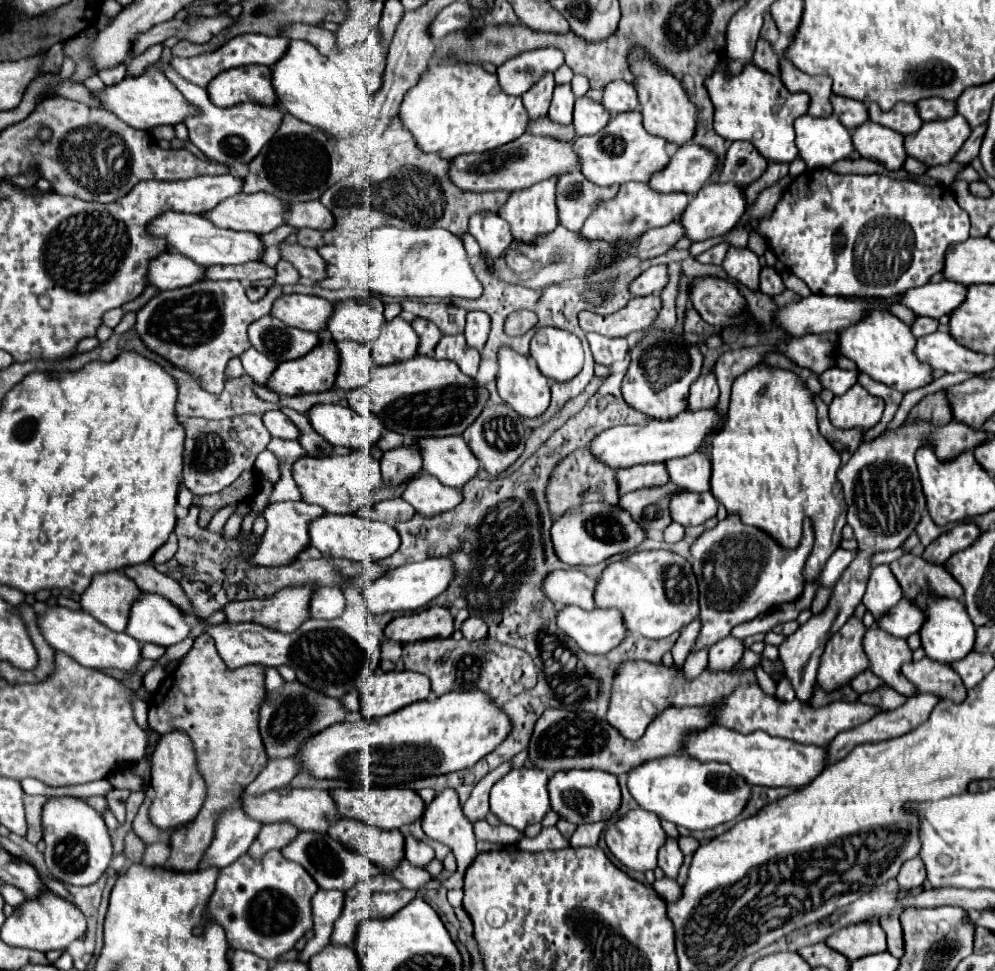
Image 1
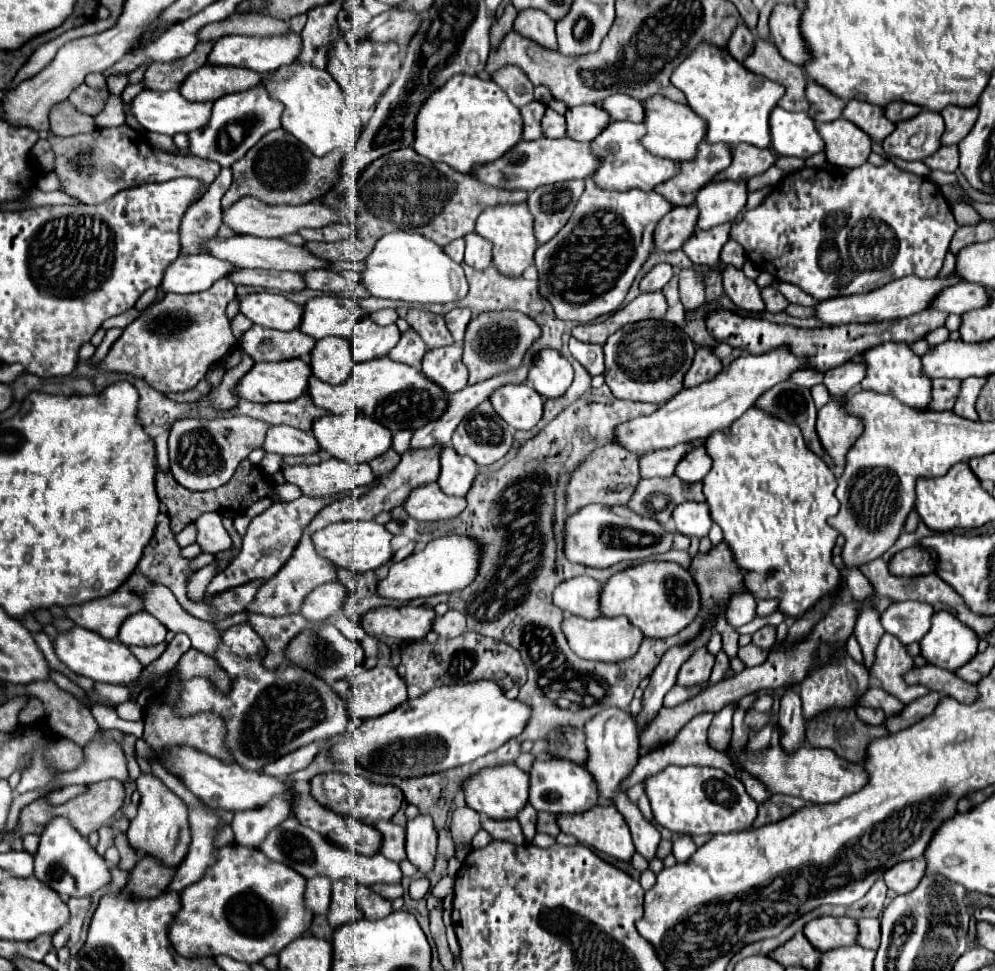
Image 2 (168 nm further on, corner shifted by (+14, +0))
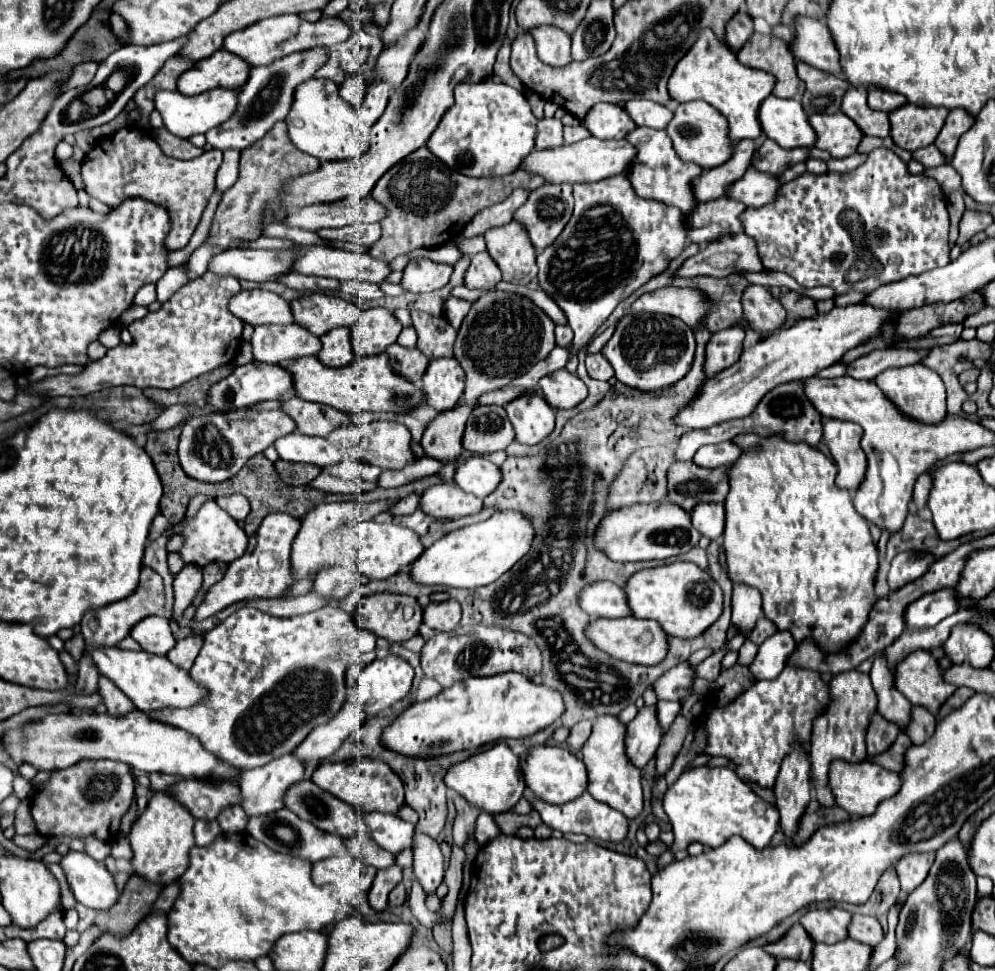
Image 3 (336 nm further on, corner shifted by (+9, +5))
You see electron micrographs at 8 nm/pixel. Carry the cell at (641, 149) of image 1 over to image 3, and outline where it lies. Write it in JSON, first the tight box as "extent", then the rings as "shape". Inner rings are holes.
{"extent":[627,127,703,215],"shape":[[[637,127],[627,135],[627,141],[635,143],[639,147],[639,159],[635,159],[635,167],[631,167],[631,185],[635,187],[635,193],[643,199],[659,201],[669,207],[681,209],[685,215],[691,215],[693,209],[699,205],[699,201],[693,195],[693,179],[703,173],[701,167],[695,167],[695,163],[685,163],[677,157],[671,139],[665,131],[651,131],[647,127]]]}

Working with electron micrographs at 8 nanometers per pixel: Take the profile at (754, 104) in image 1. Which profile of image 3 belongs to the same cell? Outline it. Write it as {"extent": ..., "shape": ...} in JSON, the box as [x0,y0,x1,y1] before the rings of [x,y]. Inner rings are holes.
{"extent":[667,29,775,141],"shape":[[[707,29],[707,31],[701,31],[699,39],[691,45],[691,49],[683,55],[683,59],[679,59],[667,89],[671,99],[677,103],[701,99],[713,105],[721,115],[727,117],[731,139],[739,141],[739,139],[761,137],[757,111],[761,101],[771,95],[773,85],[775,85],[775,79],[771,79],[771,75],[741,65],[737,57],[731,53],[731,49],[723,41],[719,41],[711,29]]]}

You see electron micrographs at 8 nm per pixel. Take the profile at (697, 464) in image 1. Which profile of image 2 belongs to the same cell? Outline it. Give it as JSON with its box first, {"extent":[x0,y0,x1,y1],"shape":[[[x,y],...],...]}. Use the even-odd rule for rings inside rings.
{"extent":[674,446,710,484],"shape":[[[702,446],[688,452],[676,466],[674,476],[678,476],[686,484],[700,482],[710,470],[710,456],[706,456],[706,450]]]}

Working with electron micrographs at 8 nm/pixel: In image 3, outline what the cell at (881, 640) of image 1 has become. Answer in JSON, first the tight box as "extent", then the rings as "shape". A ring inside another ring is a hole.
{"extent":[895,651,957,715],"shape":[[[913,651],[899,663],[895,685],[913,705],[925,707],[933,715],[957,689],[943,679],[943,671],[929,651]]]}

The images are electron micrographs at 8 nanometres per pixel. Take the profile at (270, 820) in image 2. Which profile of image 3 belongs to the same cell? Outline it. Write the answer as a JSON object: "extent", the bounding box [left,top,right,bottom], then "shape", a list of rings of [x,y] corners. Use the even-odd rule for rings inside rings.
{"extent":[241,753,305,817],"shape":[[[291,753],[263,765],[261,769],[243,771],[241,807],[245,813],[253,817],[283,809],[283,795],[287,787],[303,781],[303,767],[305,763]]]}

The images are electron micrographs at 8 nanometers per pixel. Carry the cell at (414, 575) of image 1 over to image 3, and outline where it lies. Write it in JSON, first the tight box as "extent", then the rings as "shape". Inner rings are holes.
{"extent":[411,511,535,589],"shape":[[[501,511],[487,521],[467,525],[437,539],[411,565],[411,575],[423,585],[447,585],[461,589],[475,589],[497,581],[517,561],[521,561],[535,539],[533,521],[521,511]]]}

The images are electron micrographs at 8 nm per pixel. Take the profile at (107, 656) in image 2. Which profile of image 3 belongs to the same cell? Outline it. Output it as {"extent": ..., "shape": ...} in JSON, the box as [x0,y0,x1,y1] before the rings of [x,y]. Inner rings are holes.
{"extent":[91,647,207,711],"shape":[[[105,647],[91,651],[93,661],[101,675],[111,679],[139,711],[161,711],[167,707],[195,707],[207,699],[207,691],[193,681],[189,671],[173,665],[167,657],[151,655],[147,651],[123,651],[117,647]]]}

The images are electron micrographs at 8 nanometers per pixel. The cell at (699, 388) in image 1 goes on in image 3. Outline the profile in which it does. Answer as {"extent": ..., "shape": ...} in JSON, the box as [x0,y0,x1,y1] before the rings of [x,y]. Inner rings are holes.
{"extent":[705,325,745,377],"shape":[[[733,325],[727,327],[715,335],[711,335],[707,343],[707,359],[705,359],[705,371],[707,377],[717,375],[719,371],[731,367],[743,353],[743,339],[745,339],[745,327]]]}

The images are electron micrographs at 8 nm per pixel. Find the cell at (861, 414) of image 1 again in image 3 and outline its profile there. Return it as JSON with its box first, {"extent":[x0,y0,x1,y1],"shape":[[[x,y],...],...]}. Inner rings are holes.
{"extent":[823,419,867,491],"shape":[[[829,419],[823,429],[829,451],[839,467],[837,485],[849,491],[859,489],[867,473],[867,455],[861,449],[863,429],[857,423],[843,423],[835,419]]]}

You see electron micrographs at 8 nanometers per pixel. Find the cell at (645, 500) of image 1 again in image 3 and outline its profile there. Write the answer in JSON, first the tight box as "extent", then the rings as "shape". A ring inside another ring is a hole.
{"extent":[669,461,729,511],"shape":[[[679,461],[669,467],[669,503],[693,511],[697,503],[725,503],[729,493],[729,467],[705,469],[693,461]]]}

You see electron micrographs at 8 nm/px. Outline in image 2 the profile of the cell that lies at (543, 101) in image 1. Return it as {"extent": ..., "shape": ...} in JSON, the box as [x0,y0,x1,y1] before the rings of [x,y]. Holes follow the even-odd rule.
{"extent":[520,100,544,140],"shape":[[[532,100],[530,104],[522,106],[520,112],[522,112],[522,118],[524,118],[524,132],[522,132],[522,138],[526,140],[534,140],[534,138],[540,138],[542,136],[542,130],[540,130],[540,118],[544,116],[544,104],[538,102],[538,100]]]}

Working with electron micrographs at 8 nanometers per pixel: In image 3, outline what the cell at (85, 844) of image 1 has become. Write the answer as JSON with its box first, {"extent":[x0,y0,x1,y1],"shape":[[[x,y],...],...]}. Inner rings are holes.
{"extent":[61,851,119,911],"shape":[[[69,851],[63,855],[61,867],[65,869],[67,883],[81,905],[107,911],[117,903],[119,891],[115,887],[113,875],[103,863],[91,859],[87,853]]]}

